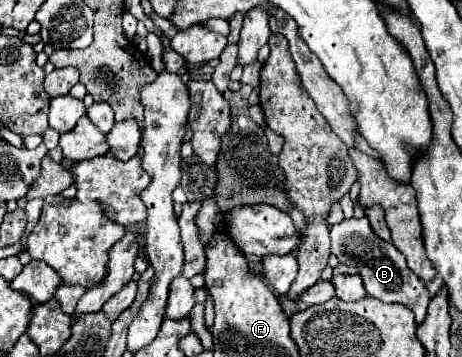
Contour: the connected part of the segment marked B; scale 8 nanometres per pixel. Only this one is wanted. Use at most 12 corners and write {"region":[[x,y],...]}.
{"region":[[366,217],[332,225],[330,245],[366,293],[424,321],[426,285]]}

